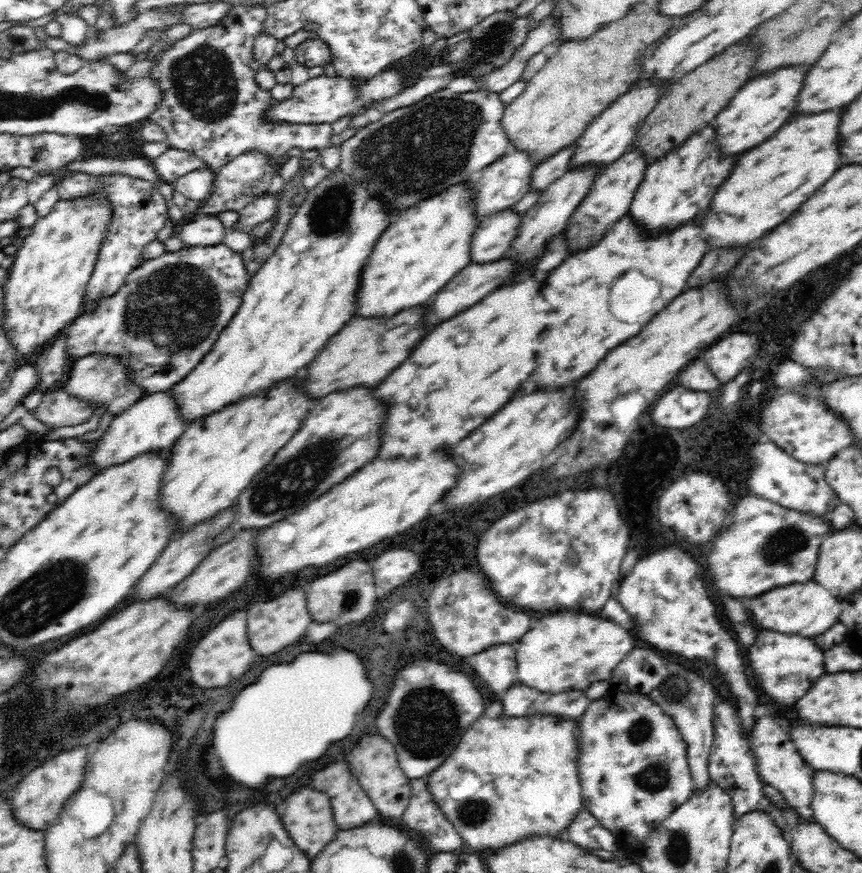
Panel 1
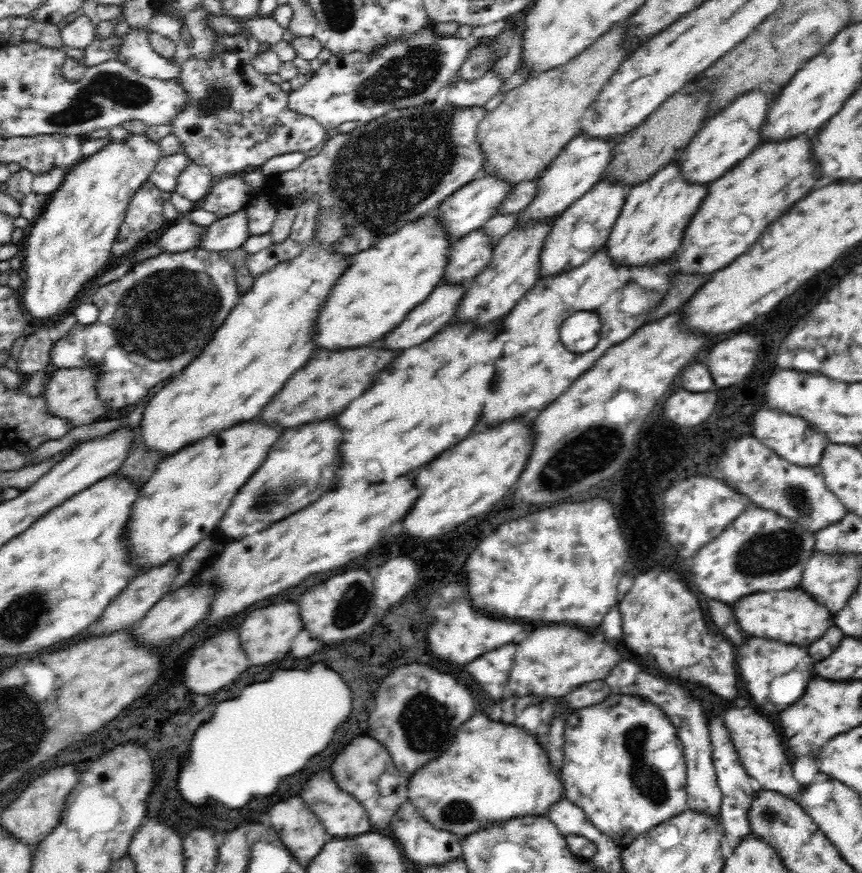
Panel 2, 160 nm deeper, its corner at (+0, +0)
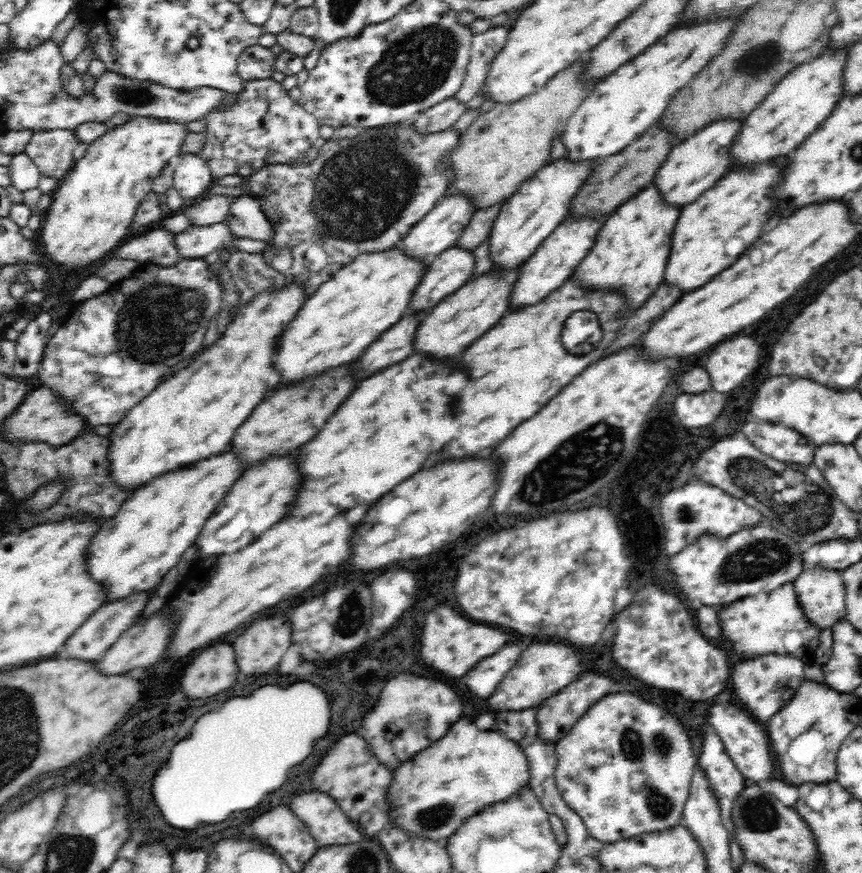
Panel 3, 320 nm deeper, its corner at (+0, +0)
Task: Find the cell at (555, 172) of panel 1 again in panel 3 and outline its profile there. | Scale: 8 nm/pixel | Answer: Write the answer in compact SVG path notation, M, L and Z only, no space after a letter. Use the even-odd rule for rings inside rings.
M504 202L485 209L478 209L478 212L472 216L470 224L466 226L466 230L464 230L464 234L462 234L456 246L464 247L466 250L474 250L489 238L503 204Z

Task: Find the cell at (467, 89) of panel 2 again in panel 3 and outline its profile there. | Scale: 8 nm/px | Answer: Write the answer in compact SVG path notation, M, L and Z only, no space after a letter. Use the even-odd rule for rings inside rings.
M454 97L446 98L442 102L431 106L422 113L416 115L416 127L419 132L440 132L452 126L462 118L462 114L468 110L466 101Z

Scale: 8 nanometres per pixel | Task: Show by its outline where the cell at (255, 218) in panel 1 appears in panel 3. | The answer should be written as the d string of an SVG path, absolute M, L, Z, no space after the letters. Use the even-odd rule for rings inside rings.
M215 222L207 225L190 225L177 233L176 245L181 257L198 258L222 249L232 250L236 238L230 224Z

